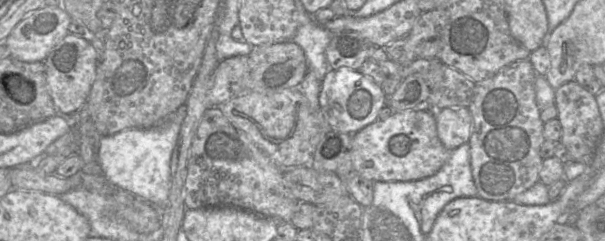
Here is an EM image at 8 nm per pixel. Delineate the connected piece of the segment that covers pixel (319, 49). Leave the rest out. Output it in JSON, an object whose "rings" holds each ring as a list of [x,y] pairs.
{"rings":[[[307,22],[297,30],[291,40],[302,48],[309,72],[314,73],[320,81],[330,70],[325,52],[333,34],[338,33],[331,32],[314,22]]]}

